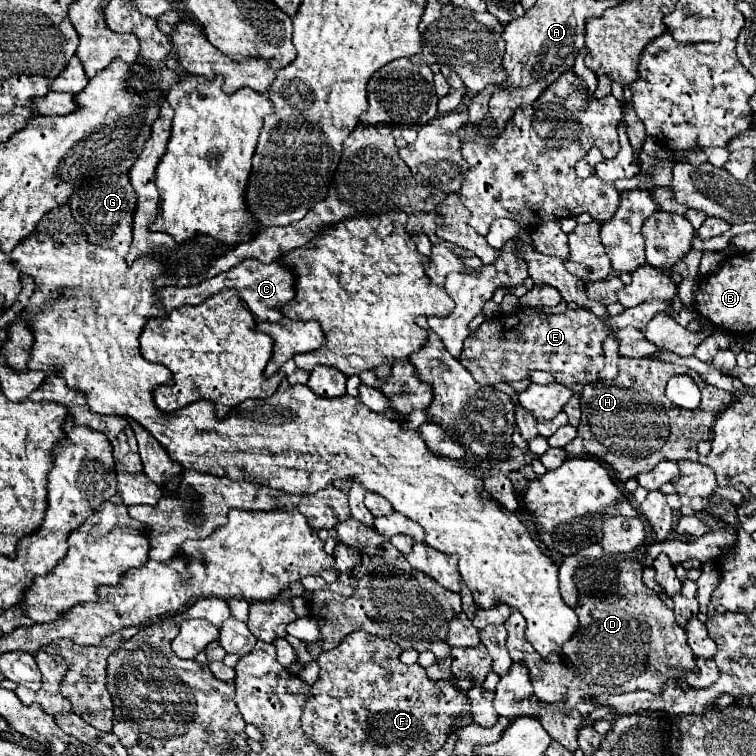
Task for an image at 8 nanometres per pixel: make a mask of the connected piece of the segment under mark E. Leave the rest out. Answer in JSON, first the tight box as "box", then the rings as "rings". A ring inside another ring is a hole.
{"box":[459,302,671,394],"rings":[[[641,302],[641,306],[629,308],[623,314],[609,316],[605,320],[599,320],[583,308],[567,310],[565,314],[553,316],[535,312],[533,308],[521,308],[517,314],[485,320],[479,330],[465,340],[459,362],[483,386],[493,386],[501,380],[523,380],[531,370],[545,370],[551,372],[559,384],[565,384],[579,394],[585,384],[597,382],[597,372],[603,368],[601,344],[611,330],[623,326],[643,330],[655,314],[669,308],[671,302]]]}

